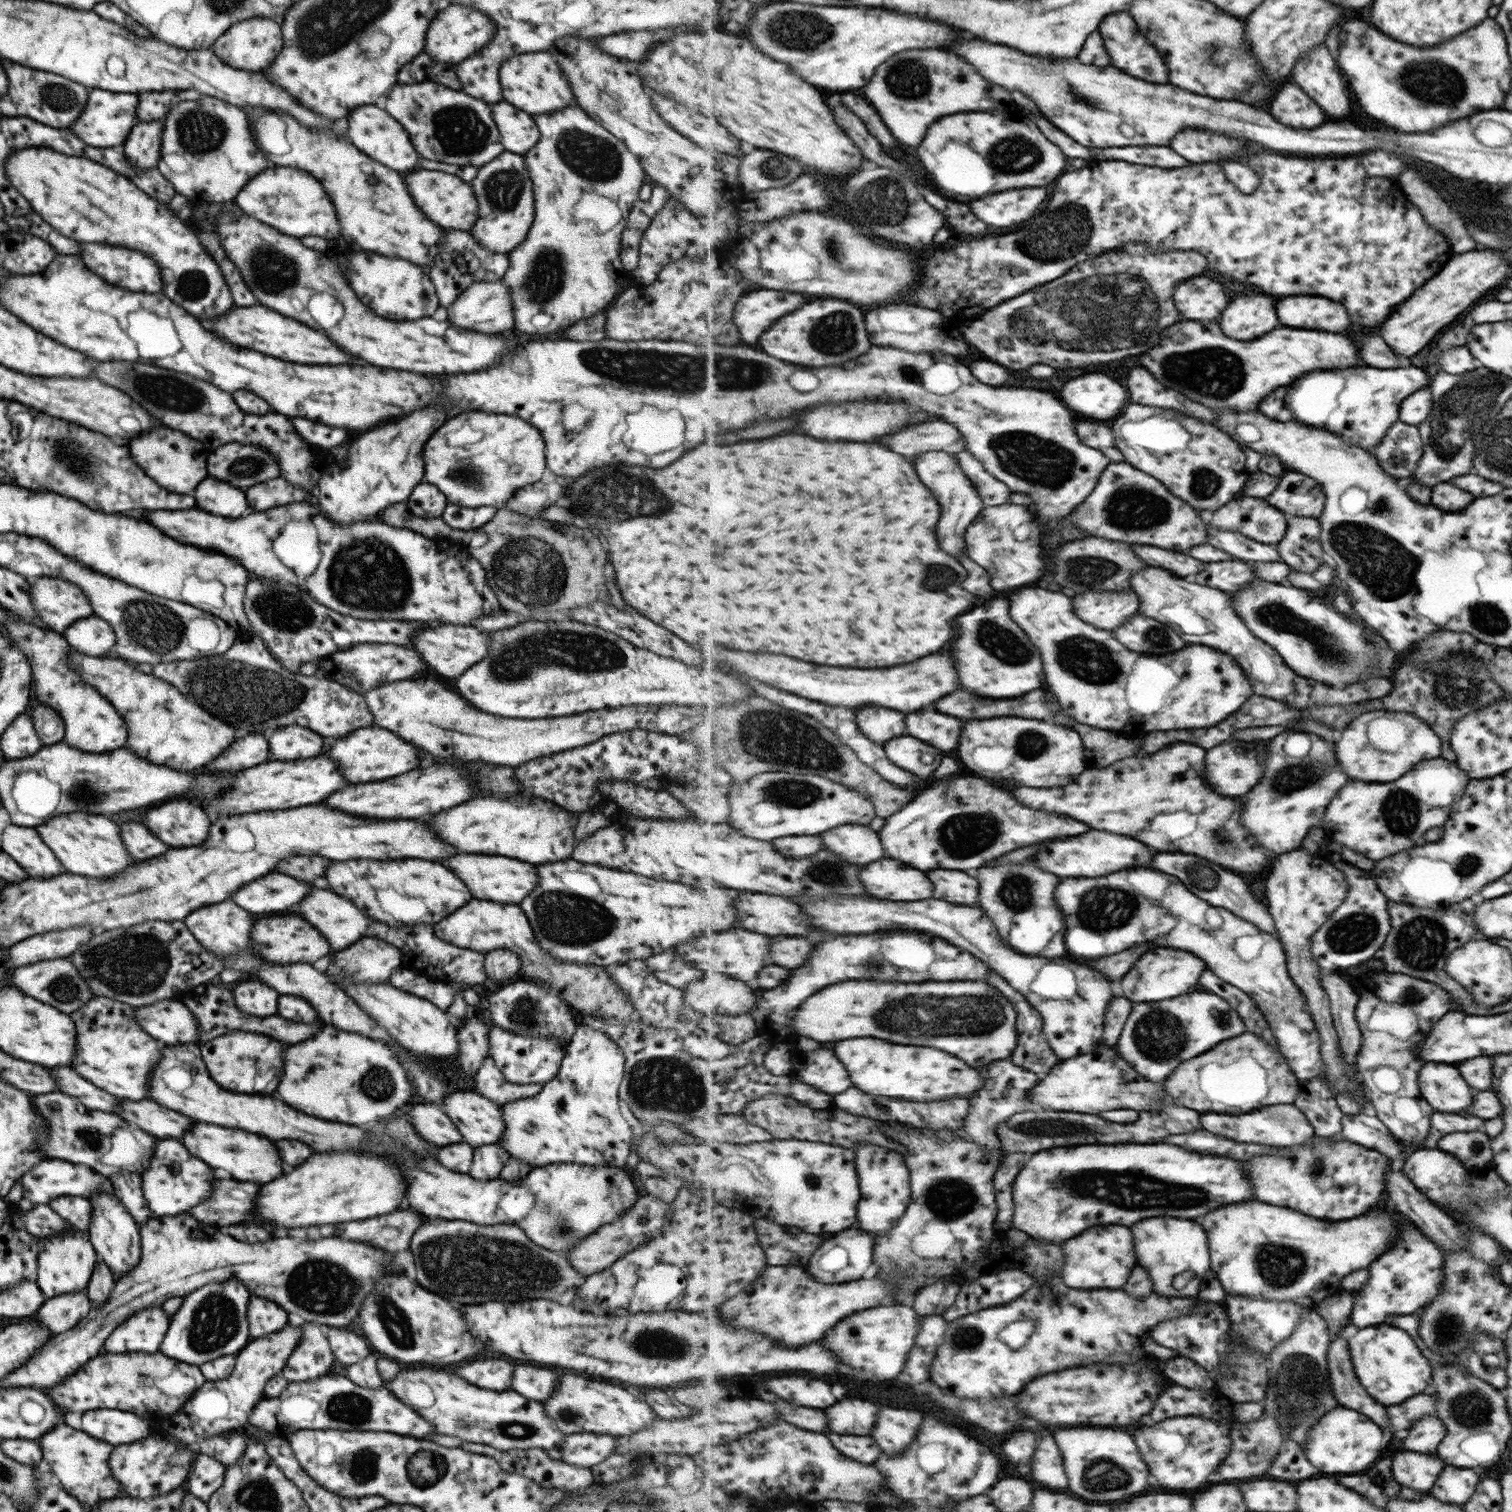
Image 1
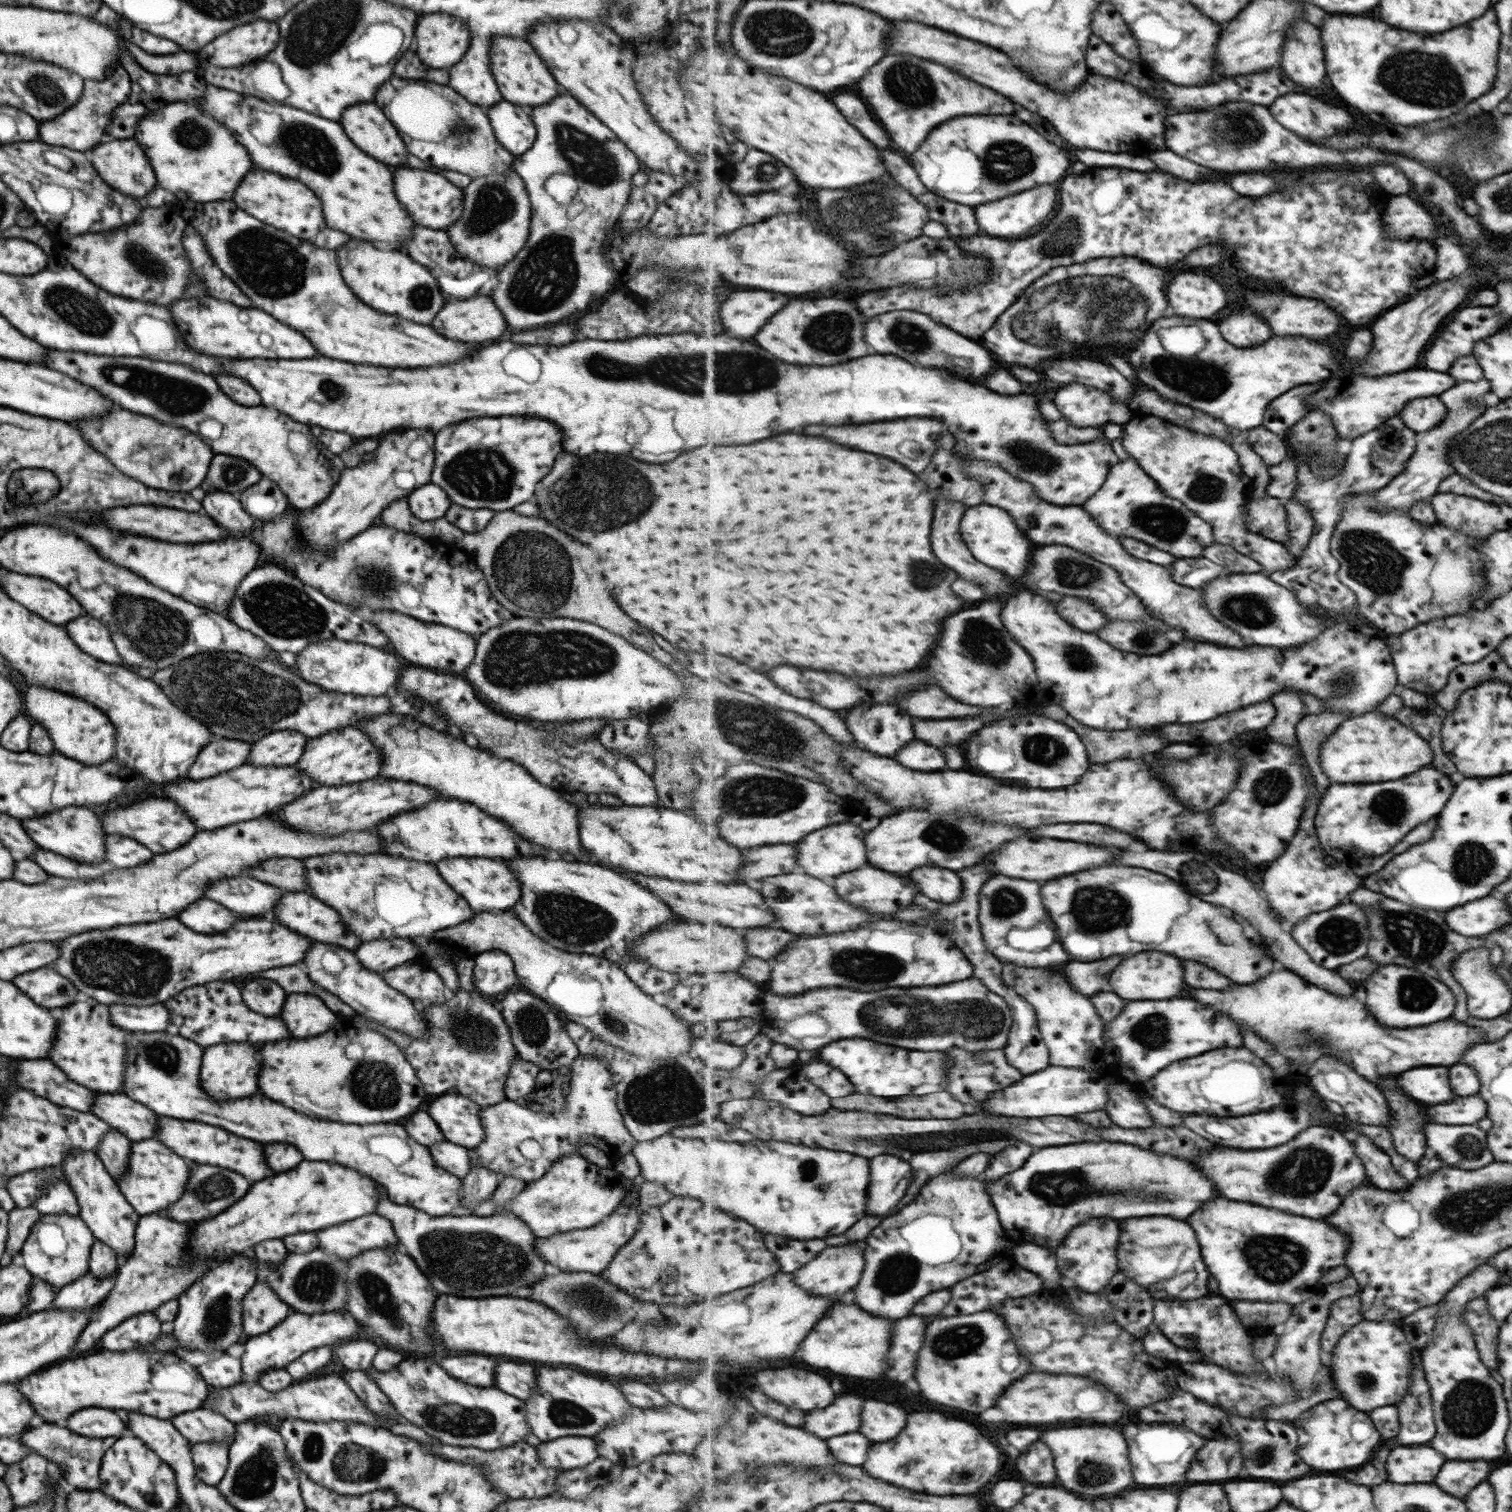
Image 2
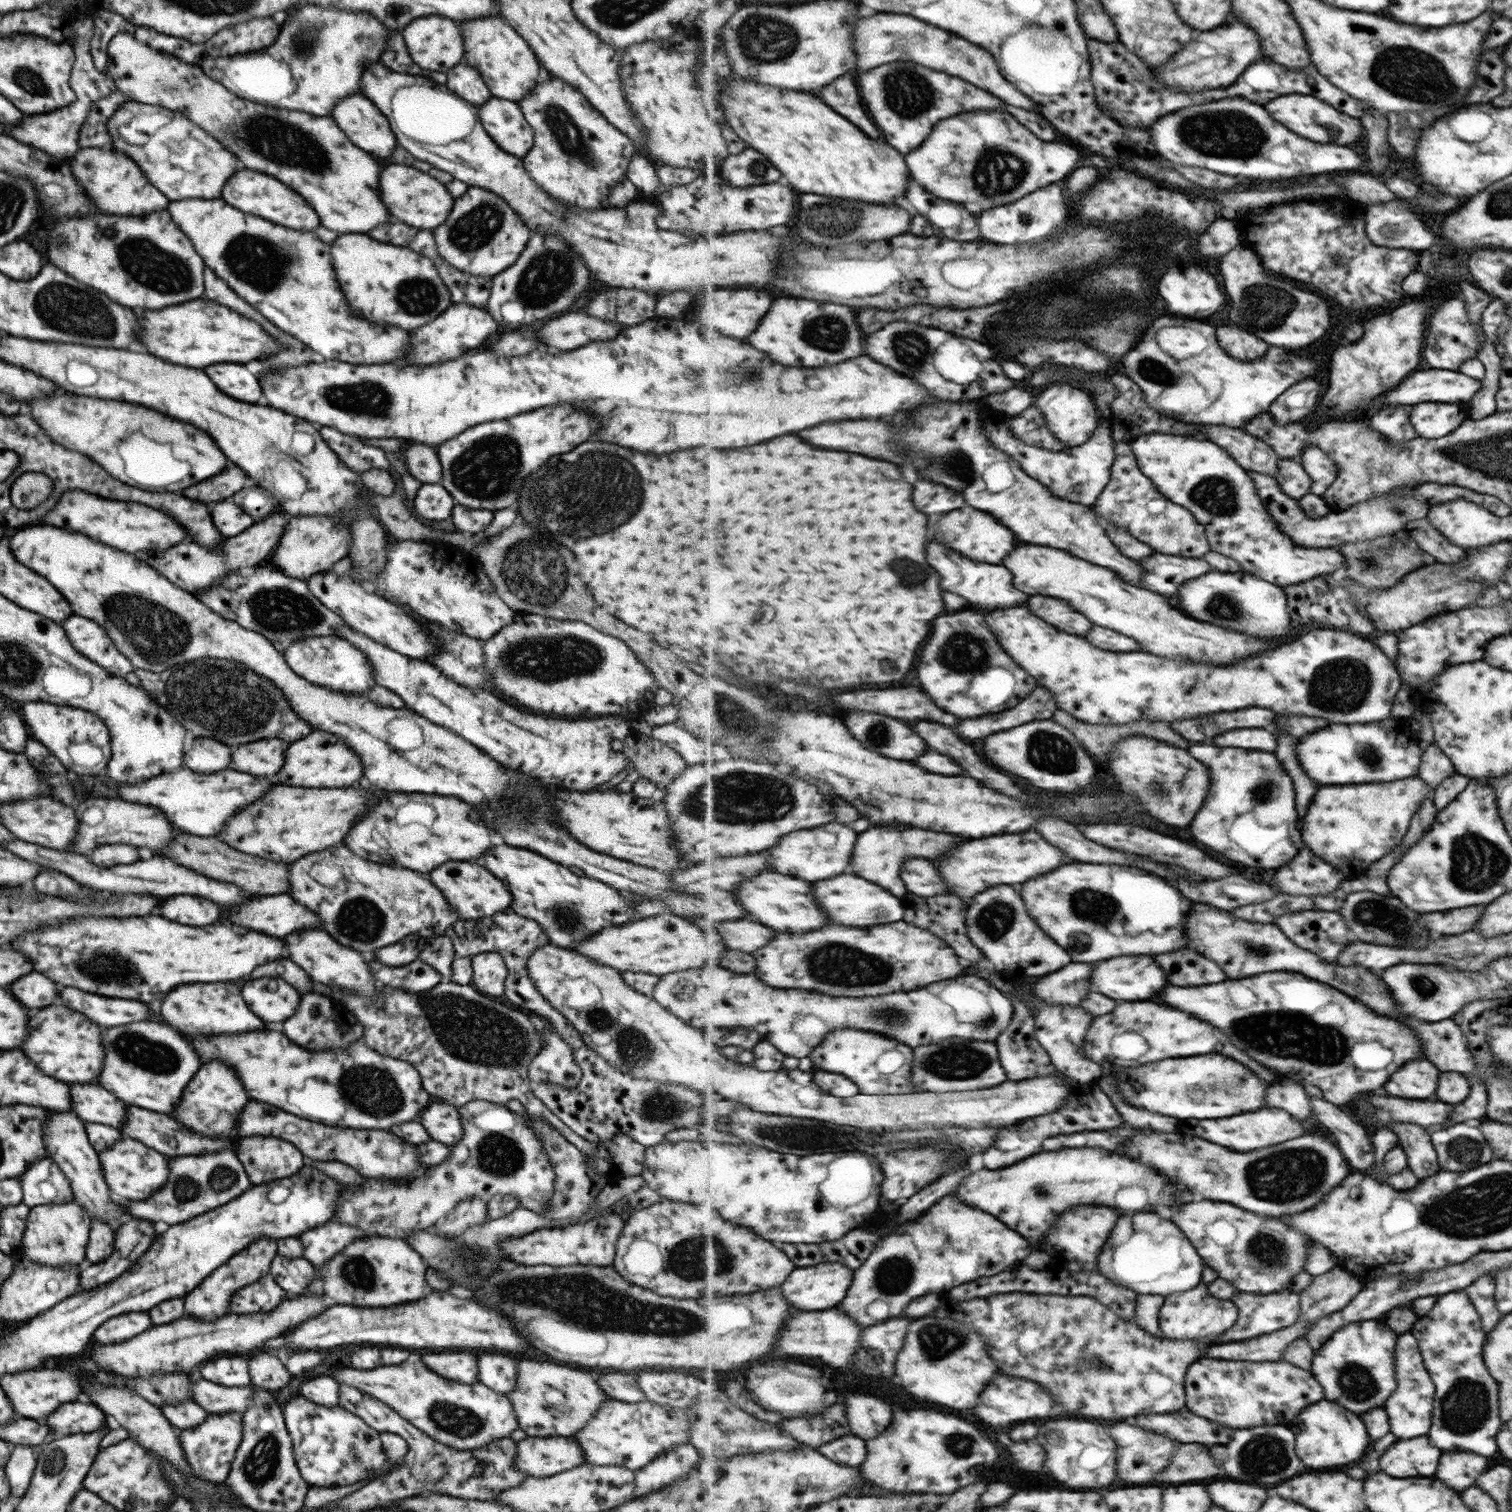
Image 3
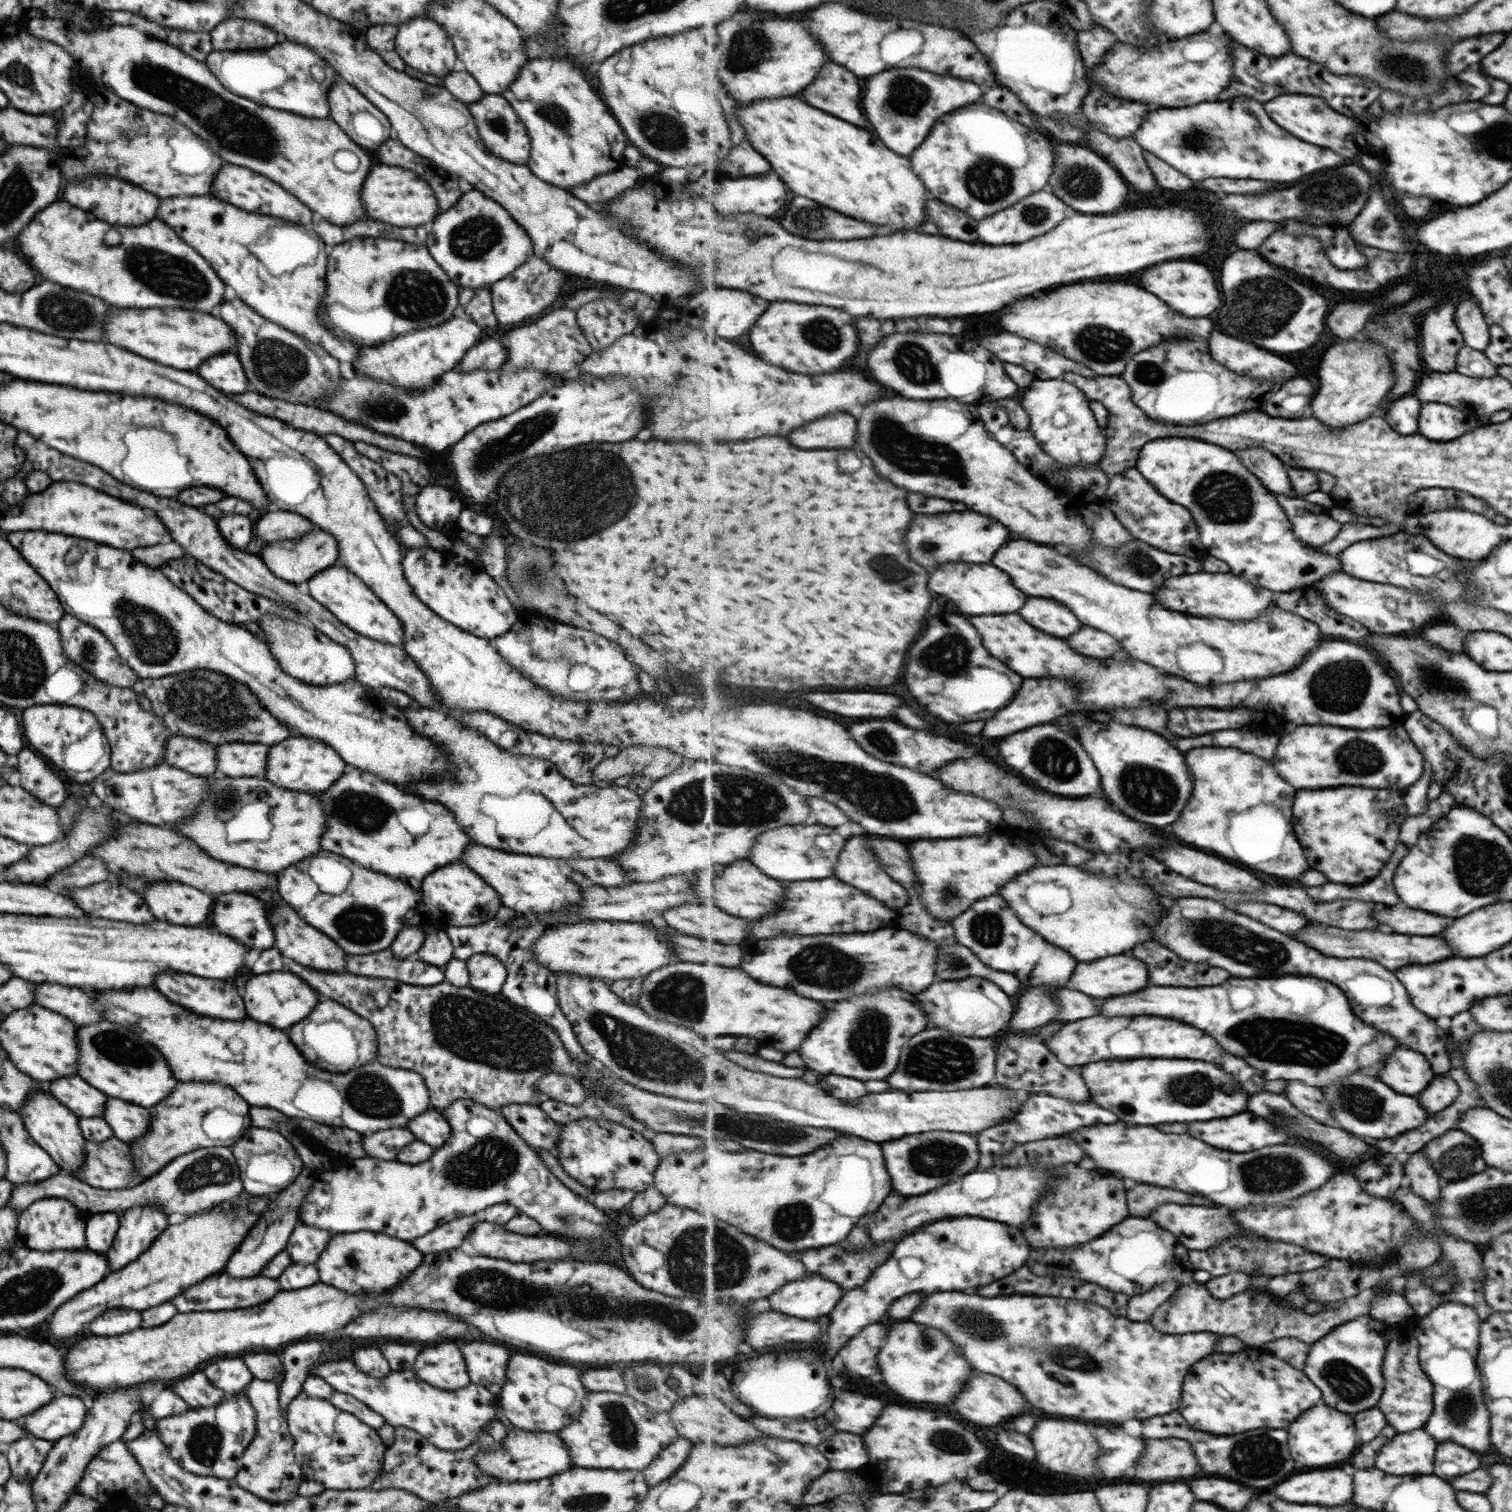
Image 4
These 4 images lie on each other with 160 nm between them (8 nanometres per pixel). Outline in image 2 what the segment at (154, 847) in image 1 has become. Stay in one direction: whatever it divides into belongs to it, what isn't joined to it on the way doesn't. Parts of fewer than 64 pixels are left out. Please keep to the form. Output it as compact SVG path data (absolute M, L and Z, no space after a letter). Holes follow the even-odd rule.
M105 835L103 839L104 858L113 868L127 869L137 867L151 860L154 854L128 836Z

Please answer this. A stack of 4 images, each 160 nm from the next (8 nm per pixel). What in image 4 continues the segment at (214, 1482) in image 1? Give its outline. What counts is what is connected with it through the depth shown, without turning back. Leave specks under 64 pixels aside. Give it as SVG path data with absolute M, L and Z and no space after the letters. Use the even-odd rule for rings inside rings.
M241 1392L225 1394L221 1401L210 1407L195 1407L181 1414L156 1419L156 1434L166 1446L168 1455L185 1471L199 1476L212 1476L220 1479L233 1479L236 1475L242 1452L256 1436L255 1409Z

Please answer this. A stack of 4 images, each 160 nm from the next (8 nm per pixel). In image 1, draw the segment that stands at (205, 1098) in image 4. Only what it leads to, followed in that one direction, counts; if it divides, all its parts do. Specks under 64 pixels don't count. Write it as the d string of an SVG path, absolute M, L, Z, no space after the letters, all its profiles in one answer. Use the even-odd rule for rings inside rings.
M232 1030L202 1043L199 1047L207 1074L222 1089L231 1090L234 1093L251 1094L257 1070L267 1070L269 1066L273 1066L277 1072L281 1070L281 1044L273 1038L255 1034L255 1032ZM251 1064L255 1066L255 1076L253 1078L251 1078Z

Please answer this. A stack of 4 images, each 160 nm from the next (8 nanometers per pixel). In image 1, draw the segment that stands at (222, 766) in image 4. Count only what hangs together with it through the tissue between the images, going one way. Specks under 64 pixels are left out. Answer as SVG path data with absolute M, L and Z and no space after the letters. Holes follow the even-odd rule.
M292 725L281 730L275 730L269 736L269 760L295 760L309 758L320 754L325 738L314 734L311 730Z

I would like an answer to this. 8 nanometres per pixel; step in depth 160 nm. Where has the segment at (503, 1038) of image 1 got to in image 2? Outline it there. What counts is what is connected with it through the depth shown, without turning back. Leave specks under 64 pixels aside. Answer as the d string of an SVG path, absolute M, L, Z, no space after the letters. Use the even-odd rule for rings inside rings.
M518 1055L518 1059L510 1066L508 1077L505 1079L505 1098L518 1102L522 1096L532 1092L535 1076L539 1071L536 1064Z

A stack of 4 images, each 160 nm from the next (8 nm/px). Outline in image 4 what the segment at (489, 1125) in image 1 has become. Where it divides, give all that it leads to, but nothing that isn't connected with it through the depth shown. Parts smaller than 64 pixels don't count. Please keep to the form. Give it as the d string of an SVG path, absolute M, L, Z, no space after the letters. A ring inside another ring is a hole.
M425 1110L416 1117L407 1121L406 1129L419 1142L424 1142L429 1146L441 1146L450 1137L449 1123L445 1120L440 1110Z

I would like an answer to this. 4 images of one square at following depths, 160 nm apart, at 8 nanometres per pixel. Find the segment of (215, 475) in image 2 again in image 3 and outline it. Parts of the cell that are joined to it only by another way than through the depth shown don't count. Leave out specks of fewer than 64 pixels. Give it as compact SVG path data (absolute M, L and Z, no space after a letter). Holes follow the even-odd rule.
M228 461L228 465L221 474L203 480L197 486L189 486L181 494L185 498L199 500L199 502L217 502L235 494L241 488L243 488L243 471Z

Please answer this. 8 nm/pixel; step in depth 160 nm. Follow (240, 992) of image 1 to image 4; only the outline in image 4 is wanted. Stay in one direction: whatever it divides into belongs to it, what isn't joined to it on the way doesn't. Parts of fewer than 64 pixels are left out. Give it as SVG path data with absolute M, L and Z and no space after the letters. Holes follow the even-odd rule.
M285 970L251 976L243 986L243 1005L247 1016L255 1022L271 1024L273 1028L287 1030L304 1020L322 998L298 976Z

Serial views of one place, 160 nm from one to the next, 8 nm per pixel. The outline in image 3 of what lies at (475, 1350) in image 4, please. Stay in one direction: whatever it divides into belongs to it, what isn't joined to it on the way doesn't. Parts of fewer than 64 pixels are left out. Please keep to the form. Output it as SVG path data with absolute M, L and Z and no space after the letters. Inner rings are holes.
M501 1354L476 1356L477 1380L487 1388L505 1394L513 1390L516 1364Z

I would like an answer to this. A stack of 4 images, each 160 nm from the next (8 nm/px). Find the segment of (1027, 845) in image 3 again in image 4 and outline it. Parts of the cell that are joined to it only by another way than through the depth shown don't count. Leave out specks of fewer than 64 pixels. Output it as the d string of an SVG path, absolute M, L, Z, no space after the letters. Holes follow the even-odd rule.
M981 836L981 838L955 838L949 842L915 842L907 844L915 872L921 886L913 888L928 910L937 920L955 921L982 898L993 896L999 888L1021 874L1037 866L1037 856L1017 846L1011 838Z

